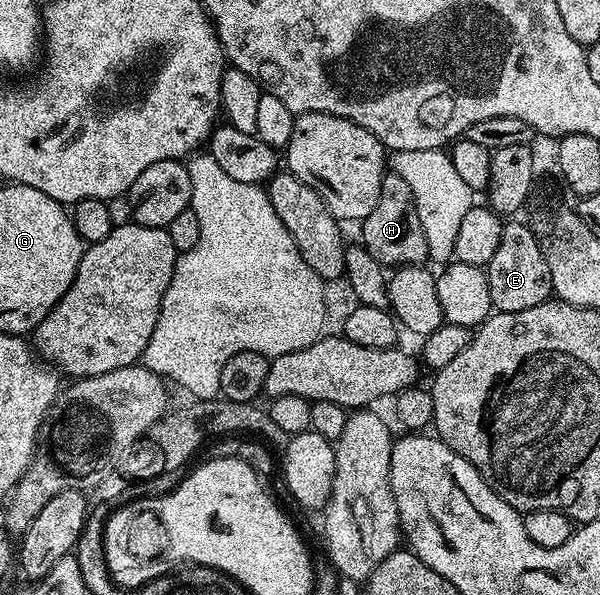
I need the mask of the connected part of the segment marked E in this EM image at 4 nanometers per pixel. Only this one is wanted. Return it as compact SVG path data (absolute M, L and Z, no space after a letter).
M511 219L504 224L501 243L497 243L493 259L489 259L485 266L492 306L501 313L525 311L525 307L537 307L537 303L545 303L553 297L549 263L539 246L539 238L530 224L515 220L519 219Z

